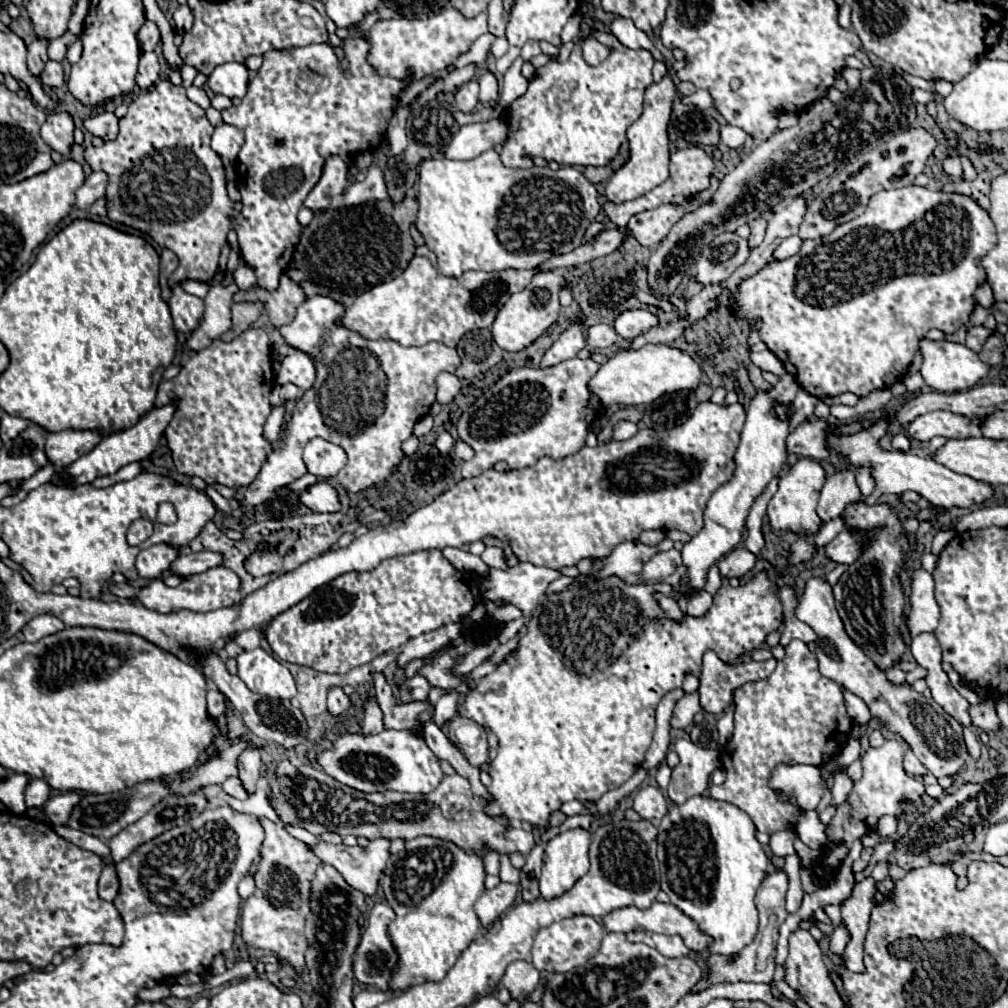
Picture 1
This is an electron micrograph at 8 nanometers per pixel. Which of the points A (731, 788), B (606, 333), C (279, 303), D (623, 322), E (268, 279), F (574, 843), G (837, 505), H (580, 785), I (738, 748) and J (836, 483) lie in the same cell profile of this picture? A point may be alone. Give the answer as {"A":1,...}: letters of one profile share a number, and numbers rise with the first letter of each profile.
{"A":1,"B":2,"C":3,"D":4,"E":5,"F":6,"G":7,"H":8,"I":1,"J":7}

